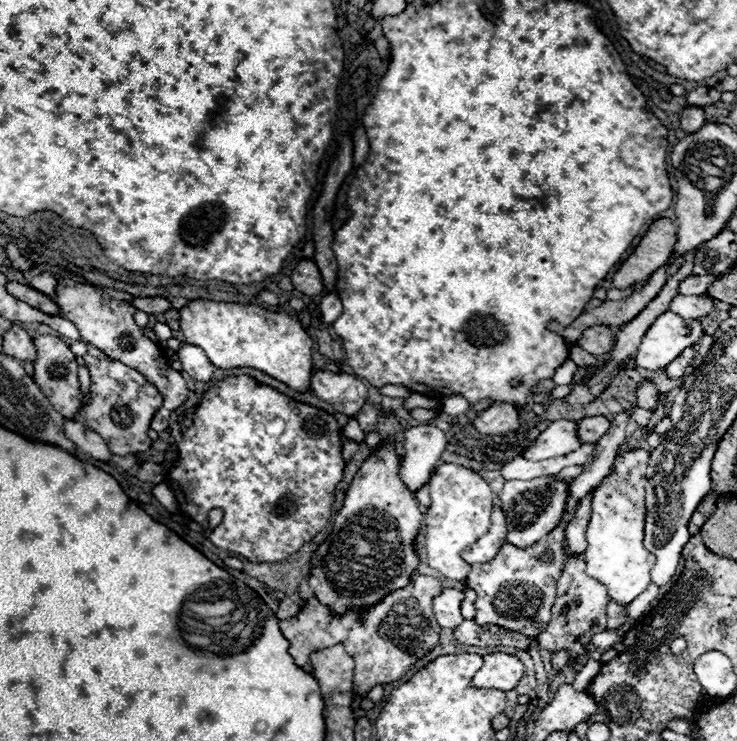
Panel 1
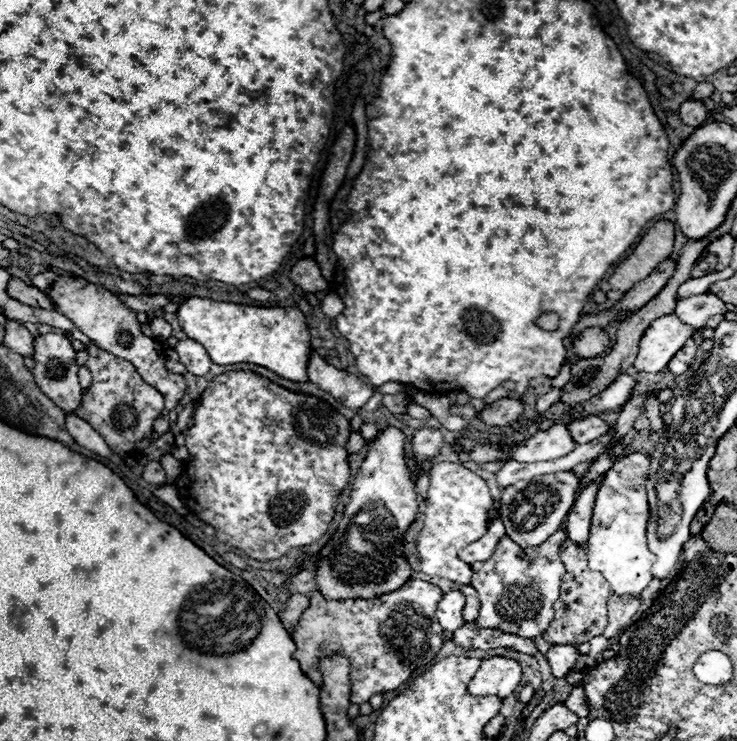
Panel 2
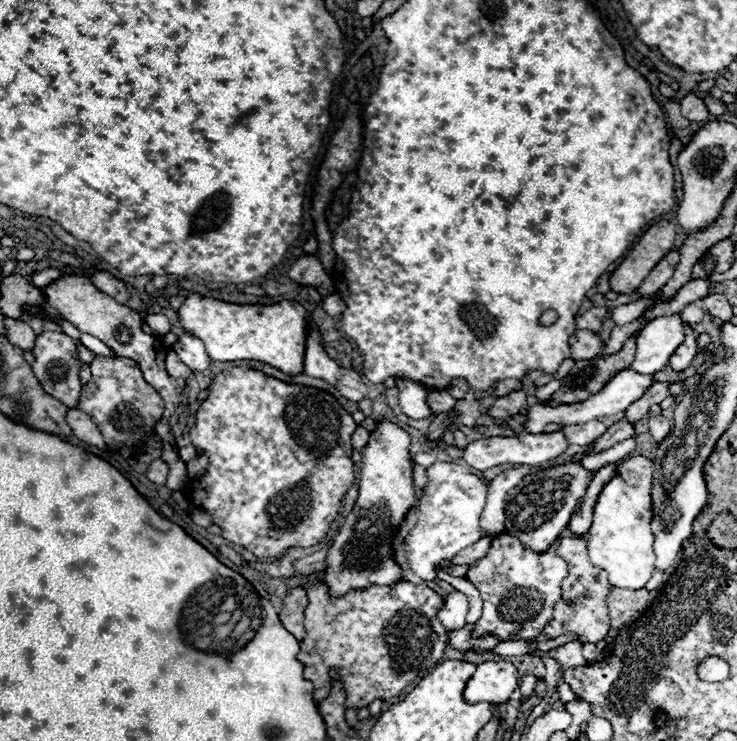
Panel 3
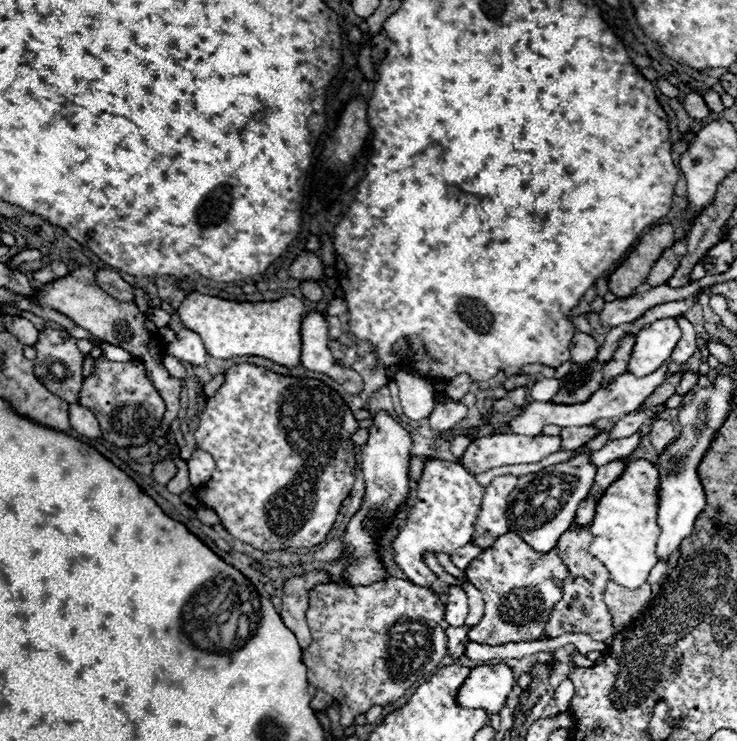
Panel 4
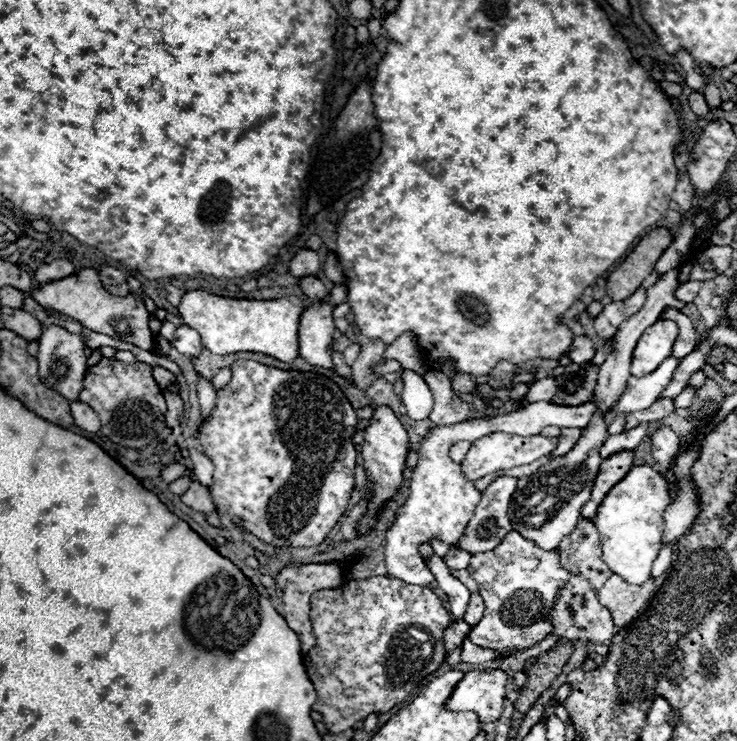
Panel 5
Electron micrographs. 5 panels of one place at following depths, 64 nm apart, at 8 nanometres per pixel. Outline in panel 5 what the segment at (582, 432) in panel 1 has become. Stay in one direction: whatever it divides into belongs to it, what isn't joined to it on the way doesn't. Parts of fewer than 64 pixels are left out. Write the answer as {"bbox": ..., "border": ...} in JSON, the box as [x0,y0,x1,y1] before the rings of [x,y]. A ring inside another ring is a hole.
{"bbox":[552,428,582,456],"border":[[[562,428],[560,436],[558,436],[558,446],[552,450],[552,456],[564,456],[566,452],[570,452],[574,448],[574,444],[578,442],[582,430],[578,428]]]}

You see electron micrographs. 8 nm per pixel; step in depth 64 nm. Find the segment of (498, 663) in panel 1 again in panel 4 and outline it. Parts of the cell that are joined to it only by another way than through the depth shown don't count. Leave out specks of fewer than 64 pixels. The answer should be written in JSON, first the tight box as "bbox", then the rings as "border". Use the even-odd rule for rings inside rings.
{"bbox":[456,666,516,716],"border":[[[478,666],[464,680],[456,702],[462,708],[482,708],[488,716],[500,714],[514,684],[516,678],[508,666]]]}

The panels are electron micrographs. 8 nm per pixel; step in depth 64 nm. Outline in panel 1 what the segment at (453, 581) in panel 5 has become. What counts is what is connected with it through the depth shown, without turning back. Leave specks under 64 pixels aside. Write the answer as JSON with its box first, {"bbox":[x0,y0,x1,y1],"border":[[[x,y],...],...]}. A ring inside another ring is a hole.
{"bbox":[434,588,464,629],"border":[[[456,588],[442,590],[434,600],[434,616],[441,627],[455,629],[464,618],[460,614],[460,604],[464,600],[464,592]]]}

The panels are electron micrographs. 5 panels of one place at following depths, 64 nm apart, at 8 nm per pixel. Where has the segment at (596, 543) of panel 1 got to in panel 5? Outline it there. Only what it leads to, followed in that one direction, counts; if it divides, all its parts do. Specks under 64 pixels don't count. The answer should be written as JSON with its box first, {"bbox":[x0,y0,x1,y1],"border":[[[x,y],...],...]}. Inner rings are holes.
{"bbox":[596,466,670,584],"border":[[[634,466],[620,484],[602,500],[596,514],[596,528],[602,538],[602,560],[608,568],[624,576],[630,584],[642,584],[650,578],[652,562],[662,548],[664,510],[670,504],[670,490],[664,476],[650,466]]]}

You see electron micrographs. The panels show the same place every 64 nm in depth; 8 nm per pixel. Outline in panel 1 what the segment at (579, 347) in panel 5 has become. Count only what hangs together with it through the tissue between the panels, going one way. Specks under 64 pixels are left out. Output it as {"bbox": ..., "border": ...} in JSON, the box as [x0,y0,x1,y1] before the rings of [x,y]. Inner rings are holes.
{"bbox":[576,326,614,356],"border":[[[592,326],[582,334],[582,338],[576,344],[582,350],[586,350],[588,354],[600,356],[600,354],[606,354],[606,352],[612,350],[614,334],[612,334],[612,330],[608,326]]]}

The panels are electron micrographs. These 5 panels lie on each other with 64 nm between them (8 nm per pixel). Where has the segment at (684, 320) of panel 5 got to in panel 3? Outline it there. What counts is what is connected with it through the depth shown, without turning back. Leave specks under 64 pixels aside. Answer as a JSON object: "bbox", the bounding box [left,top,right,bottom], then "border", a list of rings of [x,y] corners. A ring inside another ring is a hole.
{"bbox":[670,324,696,370],"border":[[[684,324],[684,334],[686,334],[684,342],[680,344],[680,348],[676,348],[676,352],[672,354],[672,360],[670,360],[670,366],[674,370],[688,368],[696,356],[696,334],[688,324]]]}

